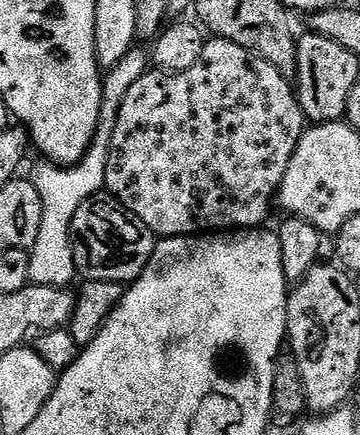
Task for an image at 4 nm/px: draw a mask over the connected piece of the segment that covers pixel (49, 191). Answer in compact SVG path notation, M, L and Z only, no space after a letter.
M134 48L129 50L127 56L123 56L123 60L119 60L119 64L115 64L104 75L101 83L101 119L97 125L97 135L93 137L93 143L89 145L88 152L73 166L59 166L55 162L45 160L42 161L42 166L35 167L33 174L31 173L31 181L35 184L35 188L43 200L43 224L39 224L39 236L35 240L32 250L29 251L29 259L31 260L29 280L32 285L68 287L70 285L69 281L78 277L77 269L75 268L73 245L71 244L71 220L75 216L79 204L83 204L93 195L100 194L105 190L107 156L111 148L111 136L115 132L115 120L119 116L119 110L123 108L123 96L127 96L127 92L133 87L135 80L139 80L139 76L146 74L150 66L151 54L148 49Z

